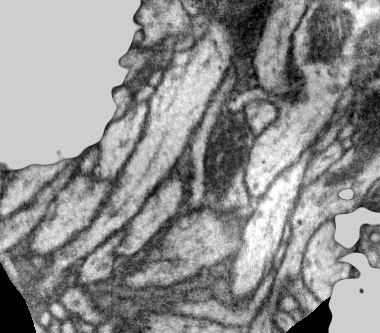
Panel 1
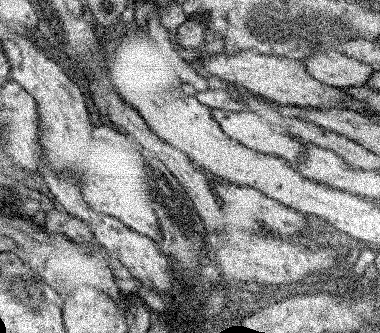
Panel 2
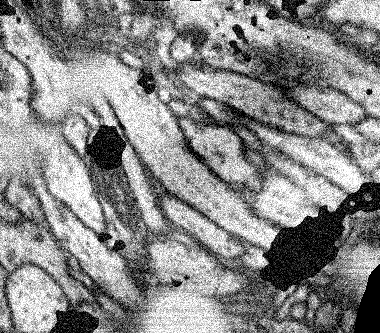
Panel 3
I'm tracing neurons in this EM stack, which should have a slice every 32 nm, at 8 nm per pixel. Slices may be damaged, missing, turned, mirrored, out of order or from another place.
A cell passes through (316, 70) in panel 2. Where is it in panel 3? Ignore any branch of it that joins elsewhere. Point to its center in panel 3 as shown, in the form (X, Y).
(328, 105)

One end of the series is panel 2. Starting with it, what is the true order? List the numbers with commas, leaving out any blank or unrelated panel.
2, 3, 1

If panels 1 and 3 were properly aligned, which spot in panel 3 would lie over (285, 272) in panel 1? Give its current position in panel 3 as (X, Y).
(86, 301)

